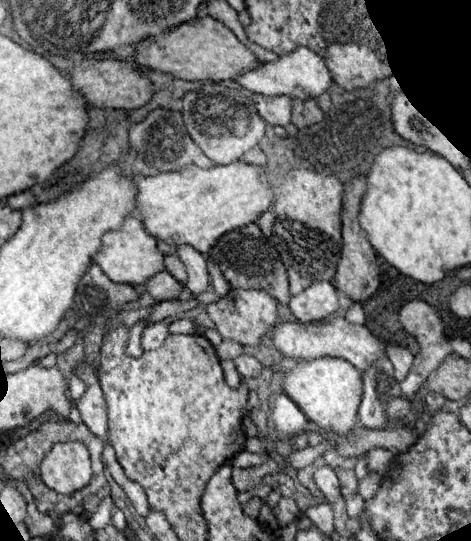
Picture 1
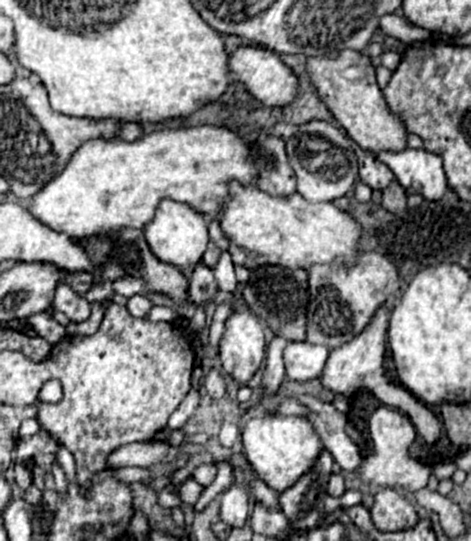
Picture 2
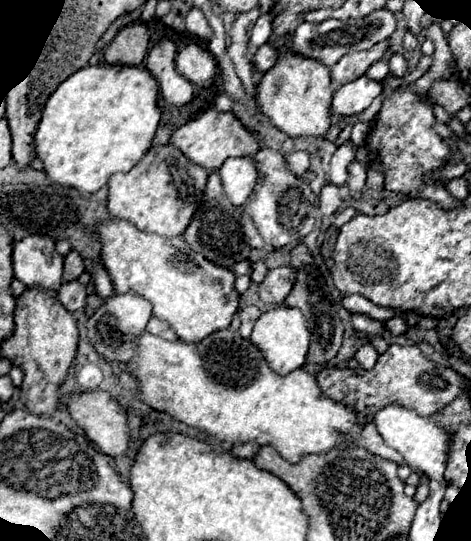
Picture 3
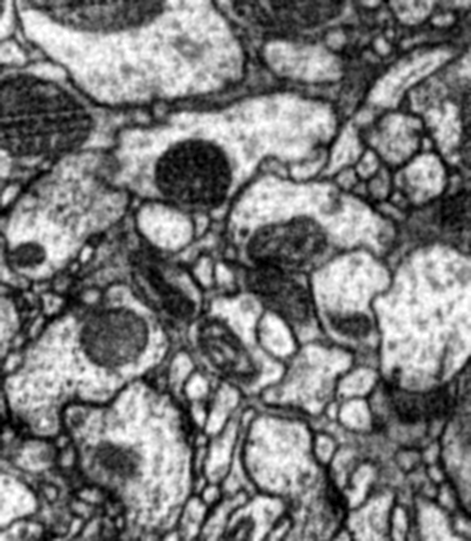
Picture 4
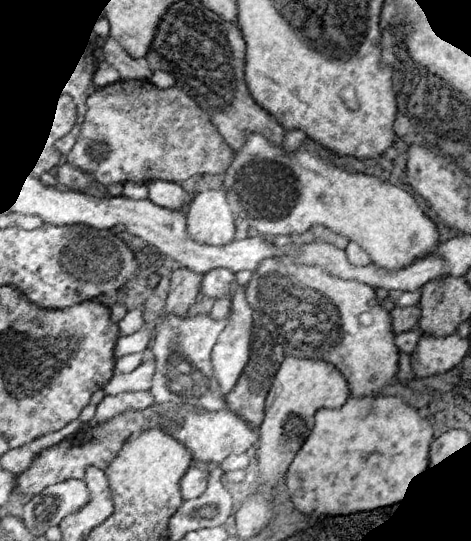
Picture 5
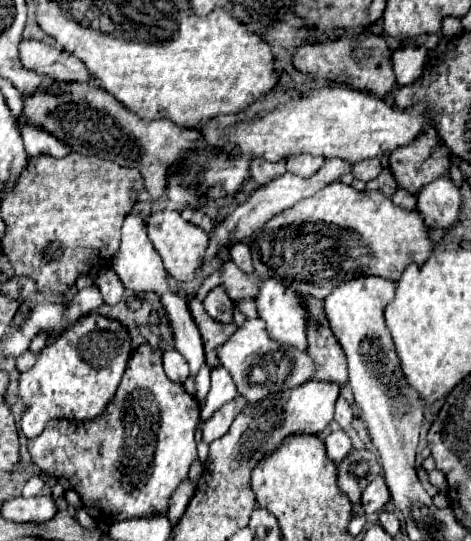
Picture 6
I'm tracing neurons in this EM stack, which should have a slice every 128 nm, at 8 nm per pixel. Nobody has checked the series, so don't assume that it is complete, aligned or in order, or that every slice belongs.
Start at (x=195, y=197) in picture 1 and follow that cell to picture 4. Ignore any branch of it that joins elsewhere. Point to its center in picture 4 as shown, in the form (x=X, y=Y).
(x=272, y=221)

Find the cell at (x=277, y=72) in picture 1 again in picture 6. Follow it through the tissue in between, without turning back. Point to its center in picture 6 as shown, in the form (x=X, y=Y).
(x=439, y=203)

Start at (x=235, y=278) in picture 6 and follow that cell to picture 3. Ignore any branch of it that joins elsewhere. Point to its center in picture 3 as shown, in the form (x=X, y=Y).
(x=274, y=288)

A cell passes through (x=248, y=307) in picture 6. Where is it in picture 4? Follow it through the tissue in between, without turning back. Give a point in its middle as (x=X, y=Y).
(x=225, y=278)

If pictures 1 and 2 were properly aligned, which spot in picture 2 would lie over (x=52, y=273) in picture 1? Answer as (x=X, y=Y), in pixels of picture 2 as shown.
(x=94, y=202)

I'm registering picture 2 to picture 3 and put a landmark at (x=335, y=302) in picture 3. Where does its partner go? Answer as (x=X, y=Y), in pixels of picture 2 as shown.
(x=152, y=304)

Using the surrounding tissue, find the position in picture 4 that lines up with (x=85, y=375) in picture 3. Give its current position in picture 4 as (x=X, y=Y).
(x=314, y=93)

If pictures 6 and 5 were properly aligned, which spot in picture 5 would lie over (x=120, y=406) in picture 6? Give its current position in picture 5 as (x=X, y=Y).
(x=60, y=318)

